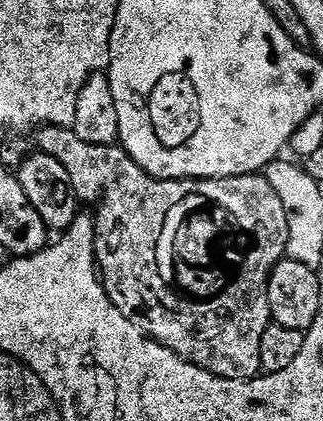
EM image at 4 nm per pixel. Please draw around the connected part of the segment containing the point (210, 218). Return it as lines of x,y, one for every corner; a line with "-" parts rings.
42,126
36,135
37,143
41,146
38,148
44,154
55,157
55,161
59,161
63,169
67,169
69,184
73,186
73,193
78,200
82,204
97,203
93,228
93,253
96,266
99,268
99,278
109,295
109,300
121,311
132,313
134,316
149,315
148,334
161,341
171,341
173,351
189,363
199,365
205,371
210,371
212,375
218,375
220,379
258,378
261,371
259,341
265,328
271,323
271,316
265,302
265,285
269,272
285,255
285,211
281,208
280,197
275,193
275,189
271,189
264,174
240,175
230,179
155,179
145,172
120,145
108,147
79,141
75,132
67,127

